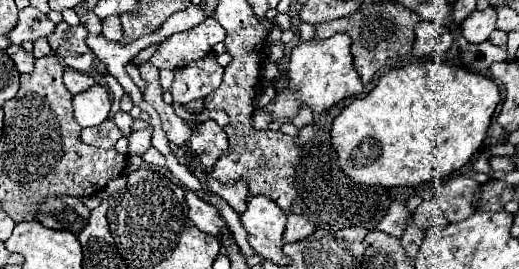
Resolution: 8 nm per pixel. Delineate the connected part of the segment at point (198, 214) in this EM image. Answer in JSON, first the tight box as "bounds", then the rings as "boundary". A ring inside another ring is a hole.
{"bounds":[186,189,226,237],"boundary":[[[186,189],[186,203],[190,207],[190,219],[194,221],[194,225],[204,231],[204,233],[212,233],[218,237],[218,233],[226,227],[222,217],[218,215],[218,209],[212,207],[210,203],[202,201],[192,189]]]}

